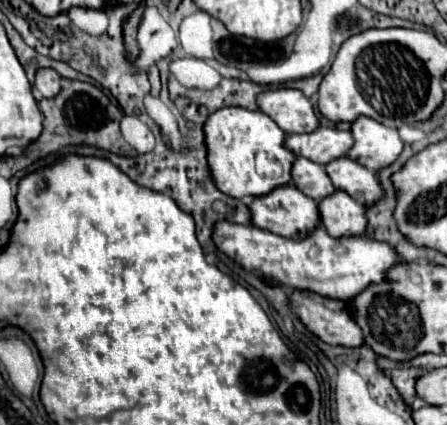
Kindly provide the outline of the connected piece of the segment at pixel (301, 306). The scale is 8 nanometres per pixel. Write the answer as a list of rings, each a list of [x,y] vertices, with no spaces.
[[[294,291],[292,311],[328,345],[344,345],[354,349],[364,345],[364,331],[354,321],[346,301],[328,299],[312,291]]]

